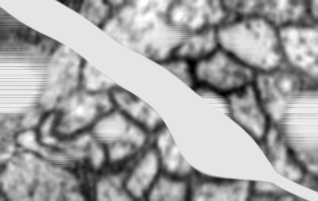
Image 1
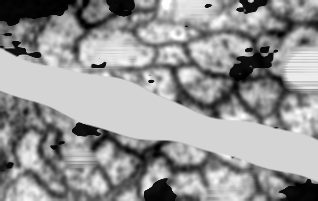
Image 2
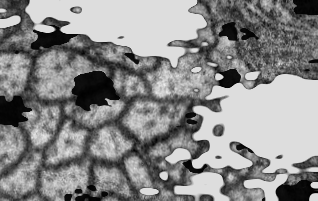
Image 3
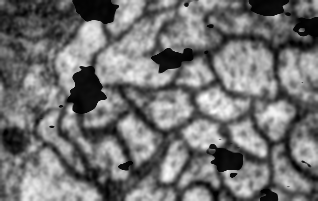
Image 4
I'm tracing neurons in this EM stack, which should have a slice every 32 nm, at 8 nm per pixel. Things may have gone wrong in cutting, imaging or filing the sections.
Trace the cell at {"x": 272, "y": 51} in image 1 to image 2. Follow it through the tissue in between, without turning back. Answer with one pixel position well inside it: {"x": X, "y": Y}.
{"x": 228, "y": 54}

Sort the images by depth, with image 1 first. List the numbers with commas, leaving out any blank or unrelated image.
1, 3, 4, 2

